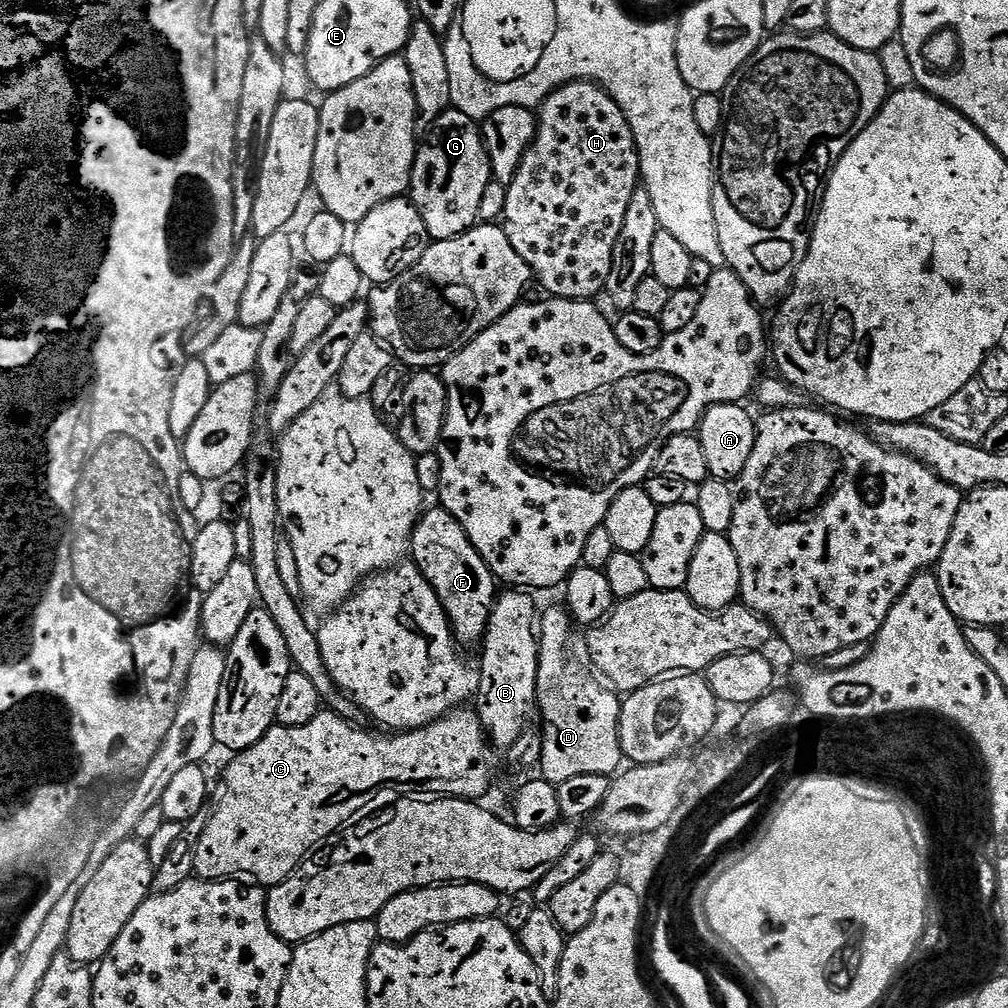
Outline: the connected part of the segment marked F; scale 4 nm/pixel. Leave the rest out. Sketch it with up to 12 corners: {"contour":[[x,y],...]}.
{"contour":[[429,507],[410,560],[479,645],[498,581],[458,518]]}

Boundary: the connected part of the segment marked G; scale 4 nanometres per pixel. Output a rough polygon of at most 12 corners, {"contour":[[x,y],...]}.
{"contour":[[477,121],[427,125],[408,192],[433,241],[473,227],[494,179]]}

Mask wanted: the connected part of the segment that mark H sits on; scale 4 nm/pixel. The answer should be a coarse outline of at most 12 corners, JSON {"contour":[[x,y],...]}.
{"contour":[[573,80],[539,105],[502,227],[561,300],[607,289],[640,155]]}

